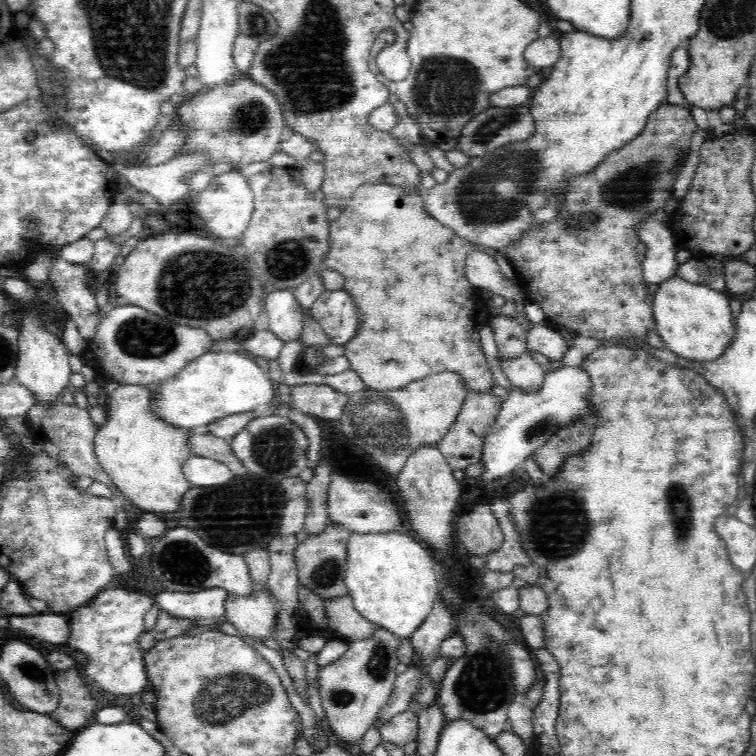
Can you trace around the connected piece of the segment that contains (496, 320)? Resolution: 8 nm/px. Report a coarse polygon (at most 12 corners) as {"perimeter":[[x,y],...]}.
{"perimeter":[[499,314],[493,328],[499,357],[528,352],[524,326]]}

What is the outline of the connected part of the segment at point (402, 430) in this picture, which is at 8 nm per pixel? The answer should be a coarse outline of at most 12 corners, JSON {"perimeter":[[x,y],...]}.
{"perimeter":[[447,371],[348,396],[340,430],[384,474],[437,446],[468,391]]}

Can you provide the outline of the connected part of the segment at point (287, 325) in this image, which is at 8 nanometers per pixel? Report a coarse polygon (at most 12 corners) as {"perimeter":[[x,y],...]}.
{"perimeter":[[292,289],[269,290],[268,330],[284,343],[302,334]]}

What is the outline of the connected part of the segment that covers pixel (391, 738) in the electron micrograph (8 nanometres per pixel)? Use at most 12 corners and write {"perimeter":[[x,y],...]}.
{"perimeter":[[409,708],[380,727],[381,740],[404,746],[417,739],[416,711]]}

